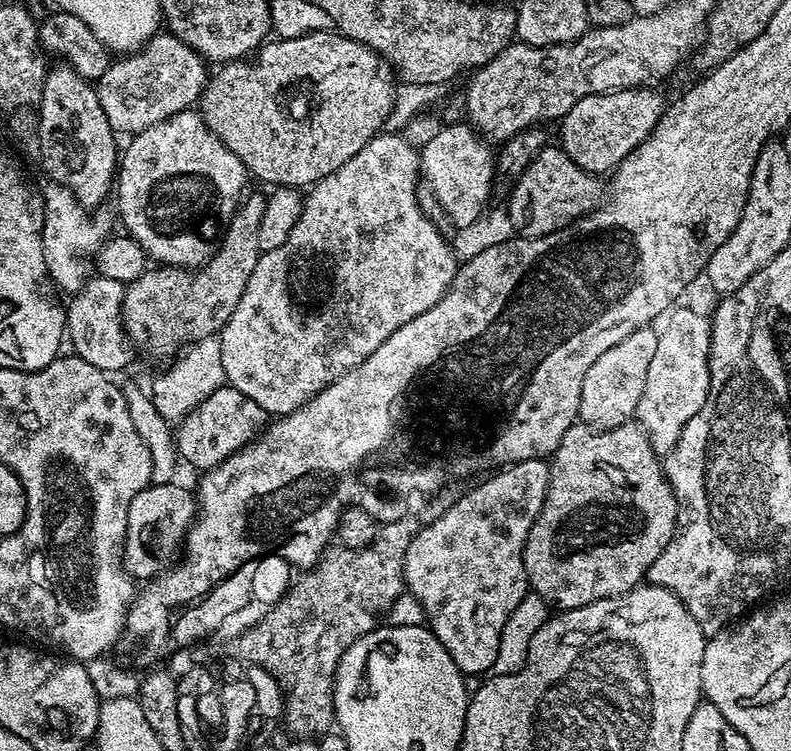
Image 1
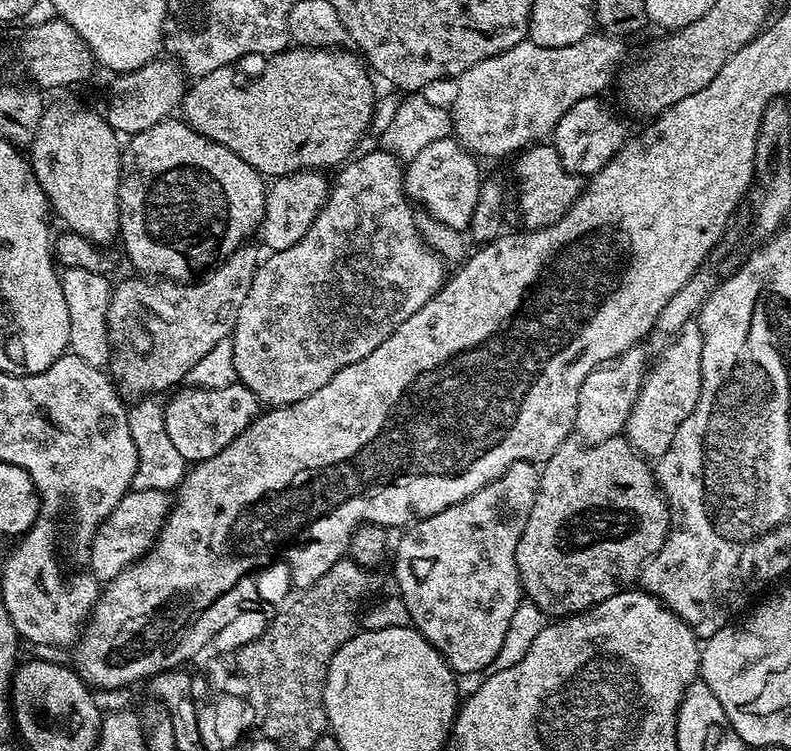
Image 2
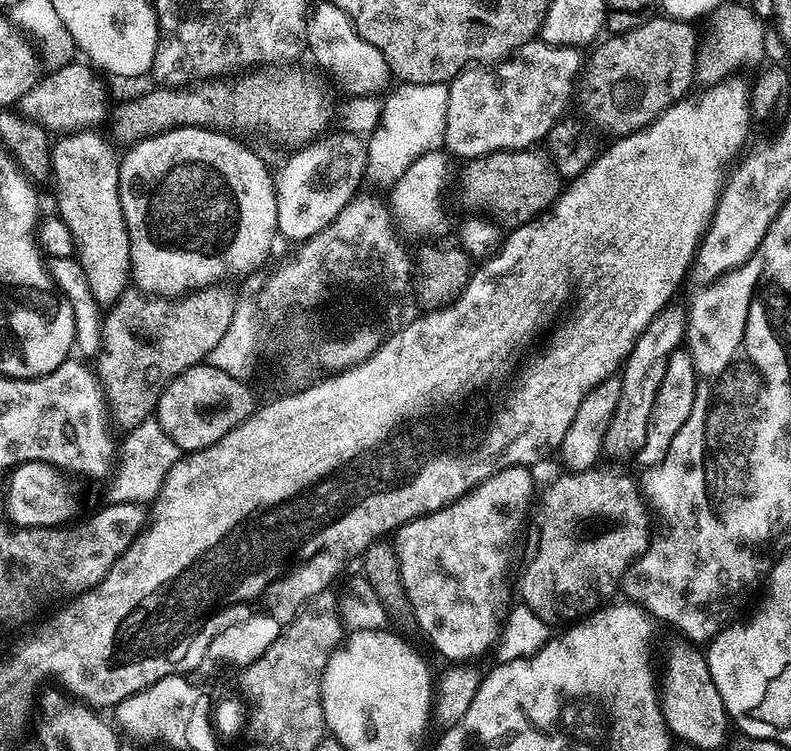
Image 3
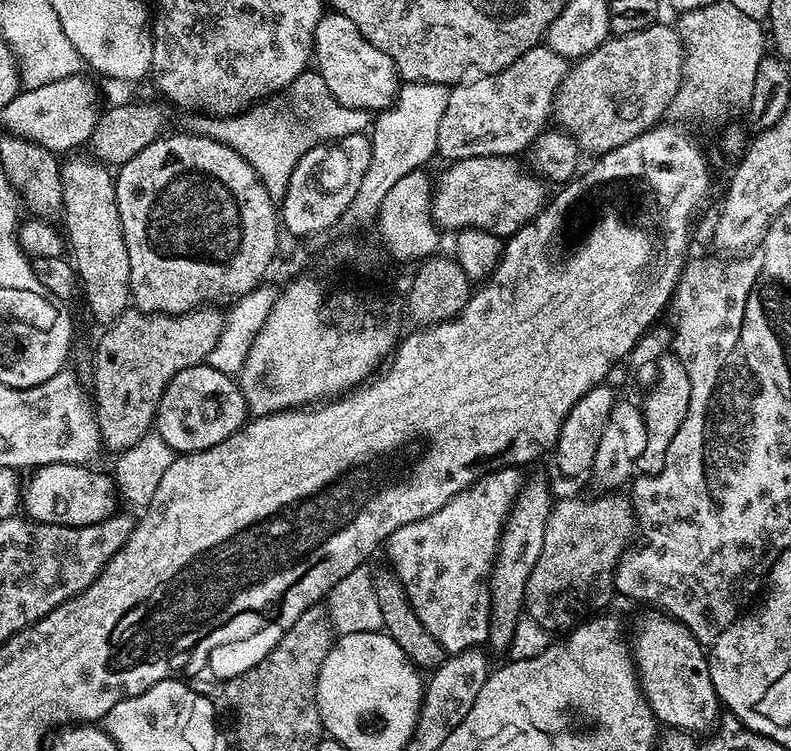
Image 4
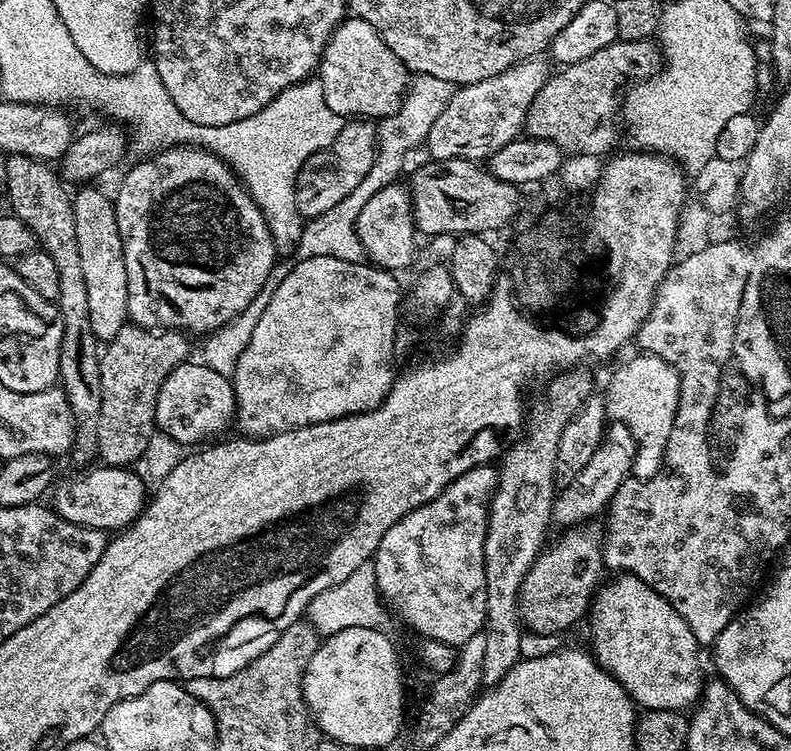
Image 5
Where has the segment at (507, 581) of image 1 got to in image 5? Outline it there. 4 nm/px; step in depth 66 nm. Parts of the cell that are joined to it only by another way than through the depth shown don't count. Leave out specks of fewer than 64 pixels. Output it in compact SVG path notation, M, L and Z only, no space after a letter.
M480 464L474 470L466 470L466 474L454 478L438 498L418 506L418 510L394 522L394 526L382 534L382 542L374 557L376 588L414 631L421 632L421 637L459 646L474 638L474 634L484 631L484 622L488 619L484 543L488 529L488 504L499 481L499 471L492 464Z

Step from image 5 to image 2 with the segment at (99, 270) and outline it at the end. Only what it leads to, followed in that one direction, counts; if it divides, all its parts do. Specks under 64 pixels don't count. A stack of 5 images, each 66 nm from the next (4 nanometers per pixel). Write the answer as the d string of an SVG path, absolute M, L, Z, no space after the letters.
M60 94L57 100L49 99L44 106L42 122L36 131L36 137L30 145L30 163L32 172L38 178L42 190L48 196L53 213L65 220L73 232L82 234L92 244L108 246L120 235L120 158L122 140L115 130L108 125L107 119L92 108L79 104L72 96Z

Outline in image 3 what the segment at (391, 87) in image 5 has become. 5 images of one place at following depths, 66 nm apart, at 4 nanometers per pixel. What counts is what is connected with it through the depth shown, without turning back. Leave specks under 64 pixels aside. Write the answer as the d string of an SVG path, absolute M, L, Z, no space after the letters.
M331 2L311 5L304 25L303 43L306 48L308 44L313 58L321 64L319 67L326 68L338 76L348 86L352 96L379 93L379 88L390 80L390 73L382 54L356 33L350 17Z

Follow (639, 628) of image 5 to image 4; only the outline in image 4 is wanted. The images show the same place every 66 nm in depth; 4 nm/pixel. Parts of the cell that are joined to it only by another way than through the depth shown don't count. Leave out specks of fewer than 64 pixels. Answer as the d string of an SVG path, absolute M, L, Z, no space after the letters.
M652 614L636 632L634 663L640 678L640 688L648 699L653 716L661 725L679 728L681 732L711 733L717 727L722 712L710 678L708 652L678 621L663 614Z

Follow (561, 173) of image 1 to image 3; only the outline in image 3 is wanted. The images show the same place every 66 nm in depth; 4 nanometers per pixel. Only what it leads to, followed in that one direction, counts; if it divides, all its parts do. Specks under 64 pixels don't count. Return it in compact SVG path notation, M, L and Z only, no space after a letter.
M521 148L519 150L513 150L510 152L491 152L489 156L479 156L477 160L469 160L463 165L464 167L464 196L472 204L485 204L487 215L491 219L495 220L497 224L503 226L505 229L511 230L519 226L519 224L525 224L531 220L536 219L538 216L544 215L552 207L552 203L558 199L562 191L562 177L560 172L556 169L556 165L551 155L536 152L540 150L533 150L532 148Z

